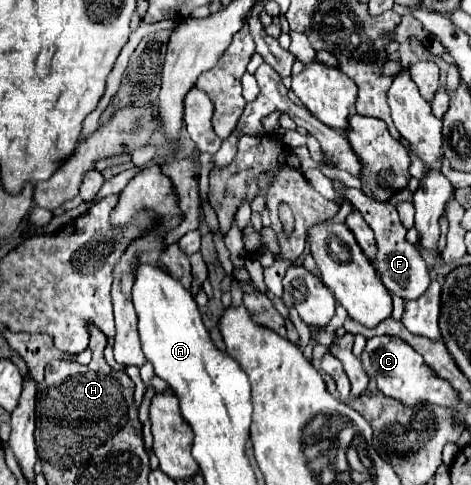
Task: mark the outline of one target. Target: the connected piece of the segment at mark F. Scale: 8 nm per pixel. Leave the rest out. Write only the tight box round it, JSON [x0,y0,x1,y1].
[345,188,429,300]

